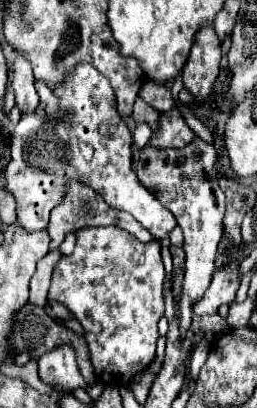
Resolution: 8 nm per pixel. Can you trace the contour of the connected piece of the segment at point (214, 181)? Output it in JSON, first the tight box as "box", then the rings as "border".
{"box":[136,137,224,339],"border":[[[196,137],[190,145],[182,149],[156,149],[147,144],[140,151],[136,165],[138,179],[142,185],[158,197],[158,201],[176,217],[184,231],[184,251],[186,269],[182,281],[182,293],[178,299],[180,313],[180,339],[186,337],[192,323],[192,307],[202,299],[210,285],[214,273],[214,259],[218,243],[222,239],[222,219],[224,219],[224,191],[218,185],[218,175],[214,173],[216,149],[214,145]]]}

